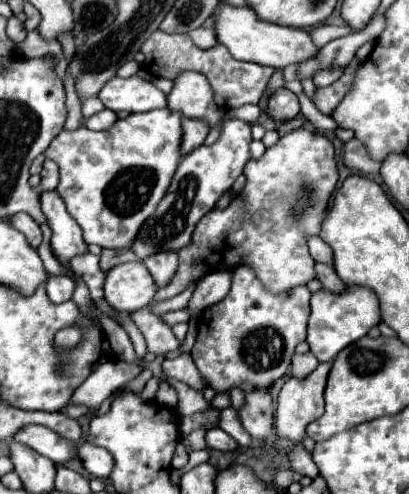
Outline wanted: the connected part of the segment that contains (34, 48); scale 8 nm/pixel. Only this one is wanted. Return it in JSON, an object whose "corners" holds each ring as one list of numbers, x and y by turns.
{"corners":[[37,29,29,31,25,40,19,45,20,53,23,57,35,58,41,57,46,54,52,54,58,59,58,65,56,68,56,74,64,81,65,72,68,63,63,55,63,50,58,41,46,41,44,40]]}

